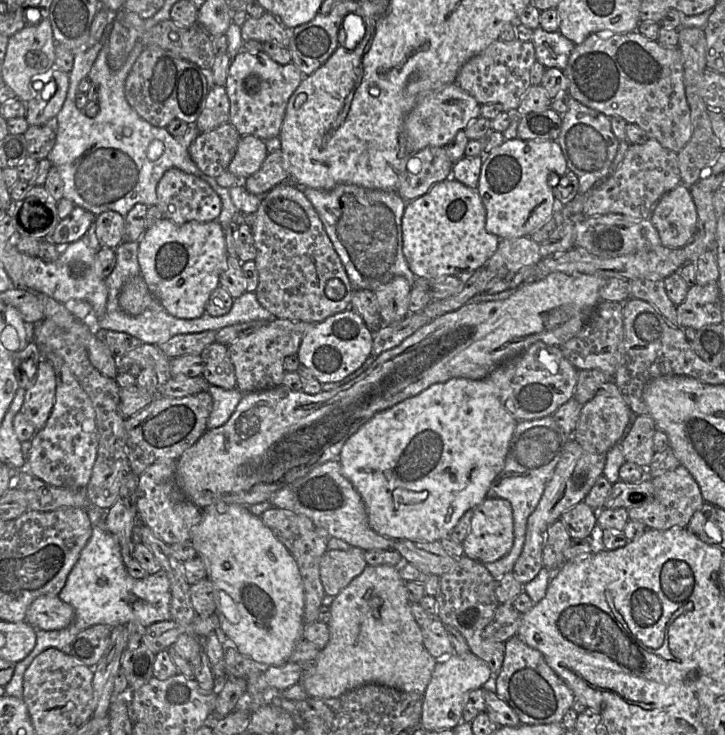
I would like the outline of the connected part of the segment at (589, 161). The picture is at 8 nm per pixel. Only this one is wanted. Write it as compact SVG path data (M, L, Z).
M570 97L569 108L562 116L562 127L557 142L568 170L578 178L578 195L584 195L609 176L620 141L612 131L610 118Z

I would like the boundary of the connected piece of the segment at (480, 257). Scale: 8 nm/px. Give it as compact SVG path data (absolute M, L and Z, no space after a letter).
M449 178L439 182L423 196L407 202L401 221L402 250L416 278L436 280L449 276L467 277L483 267L497 251L500 239L485 228L486 211L475 189Z

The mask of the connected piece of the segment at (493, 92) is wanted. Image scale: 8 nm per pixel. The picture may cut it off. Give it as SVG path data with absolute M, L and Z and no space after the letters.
M499 39L464 64L455 83L480 105L500 104L505 112L516 112L531 86L530 71L535 61L535 49L530 40L503 42Z

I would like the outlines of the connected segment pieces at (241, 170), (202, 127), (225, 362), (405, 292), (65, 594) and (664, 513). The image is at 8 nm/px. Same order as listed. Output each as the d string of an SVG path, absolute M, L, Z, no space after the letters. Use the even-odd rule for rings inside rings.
M243 135L227 170L245 181L261 167L267 155L265 141L253 135Z
M225 86L210 88L204 108L196 120L200 133L211 131L224 123L230 123L230 101Z
M216 341L200 353L204 363L202 376L210 384L227 390L237 388L235 369L228 346Z
M398 276L374 292L383 325L401 321L408 315L410 291L409 282Z
M96 525L92 526L91 538L82 549L57 597L74 608L72 623L61 630L36 629L35 647L26 658L15 664L13 675L4 686L6 695L22 698L23 676L35 657L48 648L56 648L69 655L74 637L90 626L103 624L112 628L138 621L147 628L154 623L171 620L171 588L165 570L161 569L143 579L134 579L123 563L117 538L108 531L100 530Z
M683 466L650 478L654 487L652 499L643 506L627 509L629 520L644 523L647 529L667 530L672 527L687 527L694 513L705 503L700 488Z

